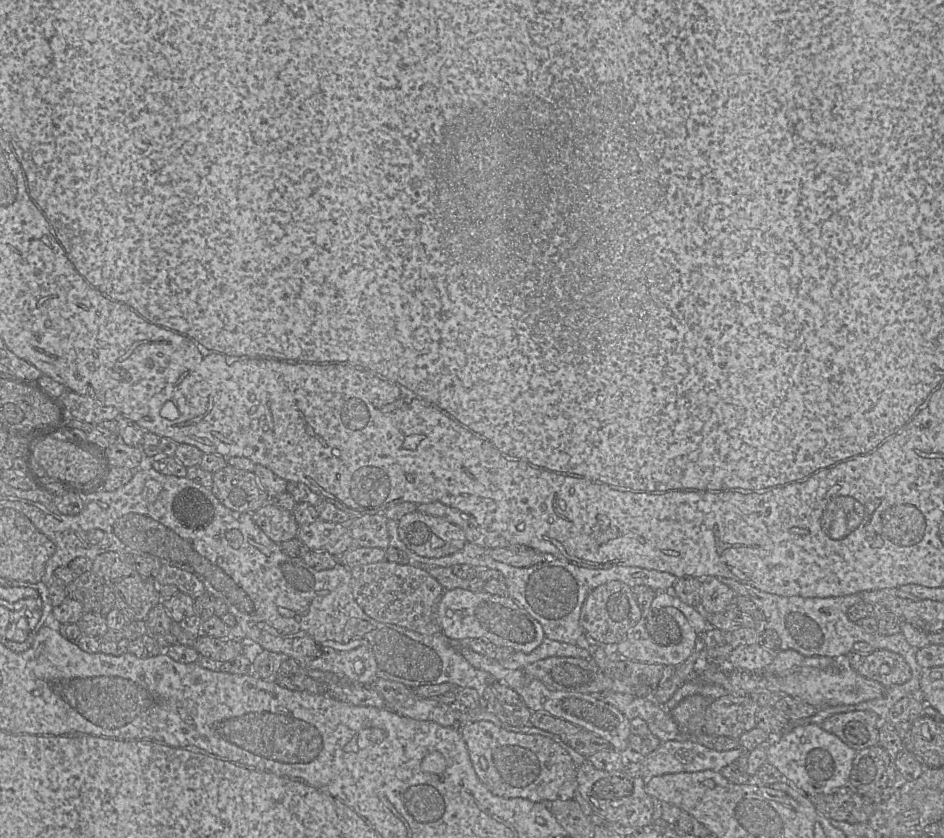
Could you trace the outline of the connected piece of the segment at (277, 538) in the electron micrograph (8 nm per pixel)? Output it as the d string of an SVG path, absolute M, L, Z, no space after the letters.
M268 502L252 514L254 522L274 542L282 542L294 539L299 531L293 512Z

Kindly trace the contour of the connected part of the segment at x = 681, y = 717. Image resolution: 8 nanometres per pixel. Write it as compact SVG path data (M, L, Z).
M700 694L688 696L679 702L670 714L679 731L686 735L688 740L715 751L735 749L739 746L738 739L709 735L704 732L705 712L713 700Z

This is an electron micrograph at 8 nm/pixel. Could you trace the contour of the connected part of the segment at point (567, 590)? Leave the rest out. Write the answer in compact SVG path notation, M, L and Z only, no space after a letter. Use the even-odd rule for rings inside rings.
M388 519L390 546L404 551L411 560L430 566L452 567L458 564L469 564L473 567L487 567L499 571L511 597L521 608L536 619L545 633L545 640L532 652L514 652L513 655L499 661L508 669L524 669L526 666L549 657L590 658L590 641L580 626L581 608L587 596L598 586L611 581L620 581L629 587L645 585L655 592L671 591L678 579L676 576L656 570L640 567L613 566L608 569L595 569L566 563L558 559L546 558L534 566L519 568L494 560L490 551L476 544L466 542L464 547L454 554L441 558L423 557L411 550L399 536L399 521Z

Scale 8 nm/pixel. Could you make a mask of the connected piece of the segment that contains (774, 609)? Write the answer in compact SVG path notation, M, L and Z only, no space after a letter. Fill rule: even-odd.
M729 578L719 579L729 586L736 595L747 597L756 605L765 618L766 629L772 629L778 634L781 641L780 650L795 650L804 656L824 656L842 660L852 651L856 642L865 642L876 650L889 650L900 654L910 666L911 678L903 684L886 687L881 697L855 705L837 705L818 709L817 713L811 717L789 721L786 733L797 726L821 725L825 719L832 715L857 710L872 711L880 717L881 721L887 721L889 710L899 700L908 696L920 696L920 678L923 668L916 660L918 648L911 646L901 632L893 635L870 634L849 620L847 611L861 600L860 595L851 594L835 597L781 596L758 590Z

